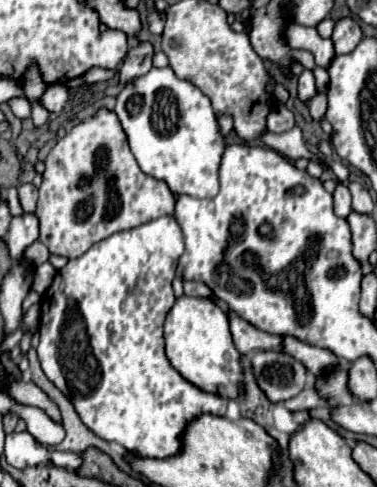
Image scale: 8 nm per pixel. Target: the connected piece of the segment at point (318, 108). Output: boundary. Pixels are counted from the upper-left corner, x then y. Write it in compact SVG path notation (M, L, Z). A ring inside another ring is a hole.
M315 94L315 98L311 98L311 100L307 102L307 108L309 108L313 120L321 120L321 116L323 116L325 110L327 110L327 96L325 96L325 94Z

